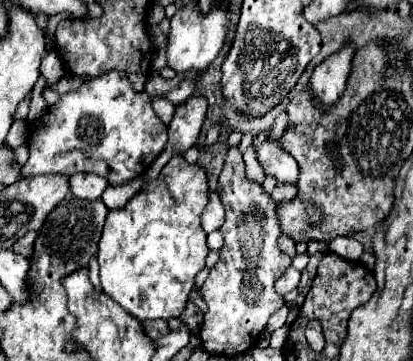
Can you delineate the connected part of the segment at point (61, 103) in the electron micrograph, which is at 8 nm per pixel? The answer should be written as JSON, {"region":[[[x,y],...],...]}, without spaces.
{"region":[[[104,73],[104,77],[96,77],[96,81],[86,81],[80,89],[60,95],[60,99],[50,105],[34,123],[28,123],[28,163],[22,167],[24,177],[42,175],[42,173],[76,173],[90,171],[100,173],[108,179],[110,185],[122,185],[152,165],[152,161],[164,151],[168,135],[168,127],[156,117],[150,105],[150,95],[146,91],[134,91],[128,77],[124,73]]]}

